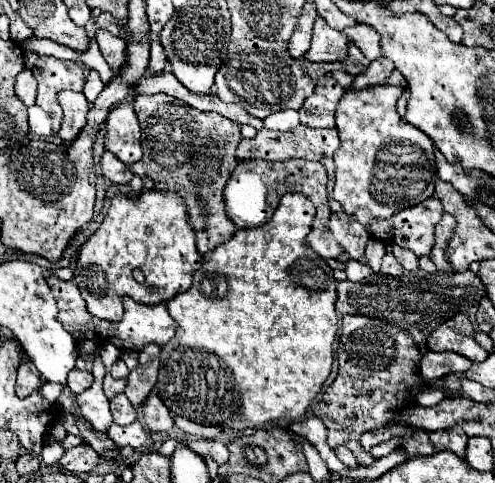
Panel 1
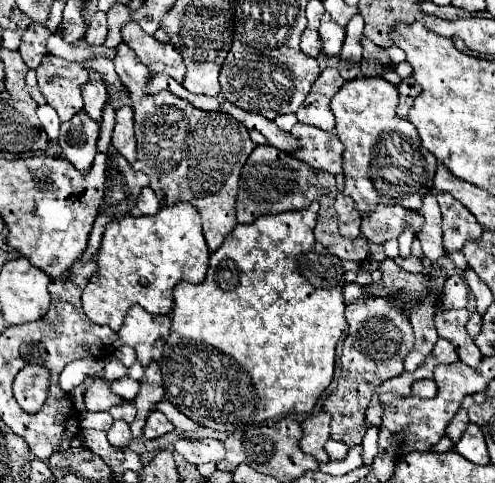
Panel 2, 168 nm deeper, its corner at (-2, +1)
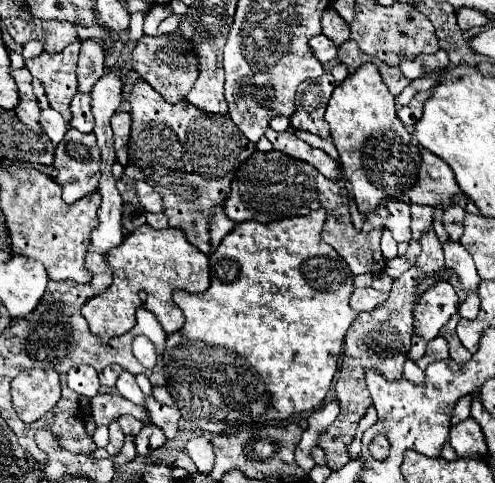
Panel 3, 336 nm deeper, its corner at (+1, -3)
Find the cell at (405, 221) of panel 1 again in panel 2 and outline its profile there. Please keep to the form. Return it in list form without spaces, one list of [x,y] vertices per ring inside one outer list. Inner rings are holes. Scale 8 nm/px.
[[[381,205],[373,213],[363,215],[361,233],[373,243],[385,243],[387,239],[399,237],[405,223],[409,223],[417,233],[421,229],[421,215],[397,205]]]

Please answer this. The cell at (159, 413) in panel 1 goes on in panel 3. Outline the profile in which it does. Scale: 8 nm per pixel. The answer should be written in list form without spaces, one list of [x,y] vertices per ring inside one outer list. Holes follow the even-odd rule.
[[[148,423],[142,427],[142,431],[134,437],[136,443],[136,451],[140,455],[148,455],[150,451],[154,451],[156,447],[162,447],[166,443],[164,431],[160,427],[156,427],[154,423]]]

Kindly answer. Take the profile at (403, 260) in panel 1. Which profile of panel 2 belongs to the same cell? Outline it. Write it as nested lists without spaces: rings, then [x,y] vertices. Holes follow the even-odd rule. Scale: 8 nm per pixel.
[[[405,225],[405,229],[403,229],[403,231],[401,231],[401,235],[399,235],[399,247],[401,247],[401,257],[407,257],[407,255],[409,255],[413,239],[415,239],[415,231],[413,231],[411,227],[407,227],[407,225]]]

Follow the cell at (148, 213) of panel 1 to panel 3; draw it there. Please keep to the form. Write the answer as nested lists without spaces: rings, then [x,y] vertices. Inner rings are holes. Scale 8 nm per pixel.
[[[150,225],[138,227],[138,231],[124,237],[118,247],[106,253],[106,263],[112,269],[112,285],[82,305],[82,315],[86,317],[90,331],[104,341],[132,329],[136,307],[152,311],[168,335],[178,331],[184,325],[184,315],[174,305],[172,291],[182,289],[188,293],[204,293],[210,285],[208,257],[192,243],[186,243],[186,235],[176,227],[166,227],[162,231],[152,229]]]

